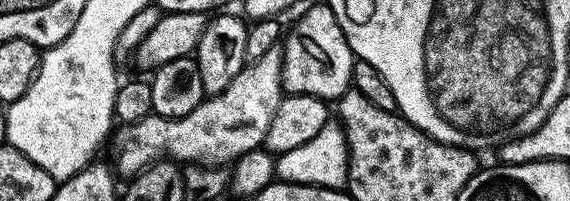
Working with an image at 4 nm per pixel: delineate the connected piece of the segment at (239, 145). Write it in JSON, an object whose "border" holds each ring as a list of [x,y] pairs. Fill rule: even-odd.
{"border":[[[280,45],[272,46],[257,62],[245,65],[223,92],[206,96],[187,116],[161,118],[152,113],[138,122],[118,125],[111,138],[113,154],[117,157],[116,173],[136,176],[158,160],[229,164],[242,154],[258,149],[264,143],[271,128],[271,116],[275,116],[275,108],[279,108],[283,97],[282,68],[283,49]]]}

